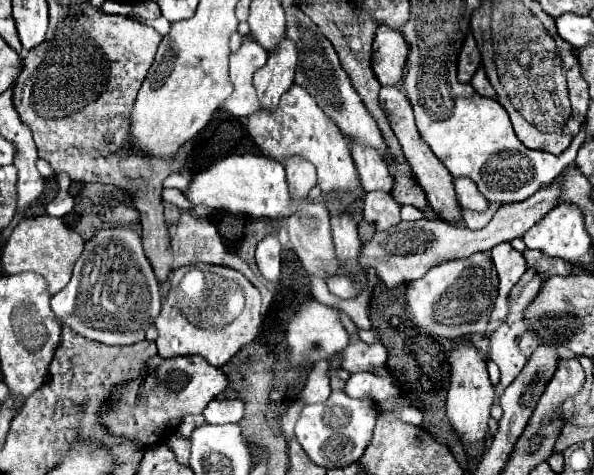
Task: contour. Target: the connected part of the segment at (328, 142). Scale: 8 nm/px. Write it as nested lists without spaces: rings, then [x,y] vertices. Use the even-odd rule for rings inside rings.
[[[293,85],[283,93],[279,107],[275,111],[261,111],[249,117],[249,135],[261,147],[261,151],[271,159],[287,159],[299,155],[317,167],[317,185],[323,195],[327,193],[347,193],[363,199],[365,191],[359,181],[355,161],[349,151],[349,141],[341,135],[335,123],[319,109],[315,99],[303,91],[303,87]]]

